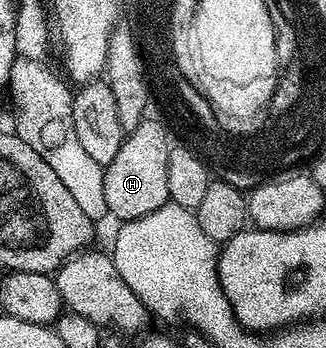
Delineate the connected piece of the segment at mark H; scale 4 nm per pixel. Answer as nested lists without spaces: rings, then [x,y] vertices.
[[[143,118],[140,126],[136,126],[136,130],[125,133],[120,150],[104,168],[103,186],[107,210],[111,217],[115,216],[118,219],[118,222],[144,218],[144,214],[160,210],[160,206],[168,203],[170,198],[168,154],[172,147],[171,133],[162,120],[150,119]]]

